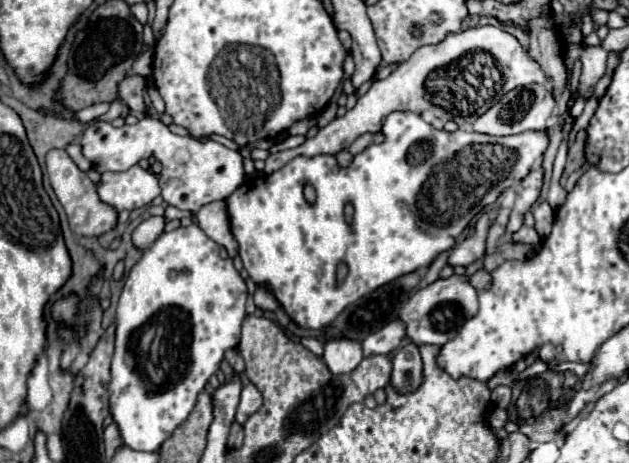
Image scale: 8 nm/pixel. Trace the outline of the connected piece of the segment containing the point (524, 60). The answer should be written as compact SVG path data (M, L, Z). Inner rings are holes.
M483 25L471 27L459 33L449 33L437 45L419 47L407 61L401 61L399 67L385 79L377 79L369 91L357 99L357 105L347 111L343 117L333 119L327 127L319 129L313 139L307 139L303 145L287 151L279 151L267 157L265 173L273 173L287 165L291 159L305 155L337 155L339 151L347 149L359 135L363 133L377 133L385 121L385 117L393 111L413 111L423 113L431 111L439 119L453 119L461 115L461 123L473 123L481 117L493 103L497 103L505 93L515 87L527 83L547 83L547 75L543 73L541 65L529 57L517 37L507 33L497 25ZM487 67L487 79L485 79ZM471 77L471 85L469 85Z

